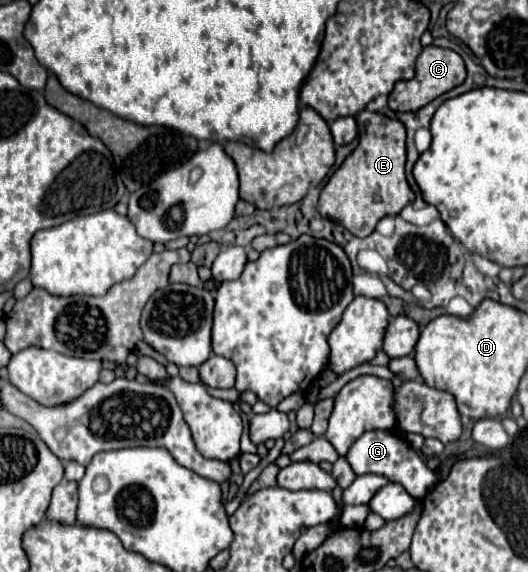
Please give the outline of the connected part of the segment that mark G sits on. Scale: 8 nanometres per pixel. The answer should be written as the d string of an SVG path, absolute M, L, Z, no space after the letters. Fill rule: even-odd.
M366 431L366 433L350 447L350 451L348 451L348 455L346 455L346 461L350 463L350 467L352 467L352 471L354 471L356 475L366 475L366 473L382 475L382 477L386 477L388 481L396 481L396 483L404 485L404 489L406 489L410 495L418 497L418 499L422 499L422 497L426 495L426 491L436 483L434 471L430 471L430 469L426 467L426 463L424 463L422 457L412 449L412 445L410 445L406 439L402 439L402 437L398 437L398 435L390 433L390 431Z

